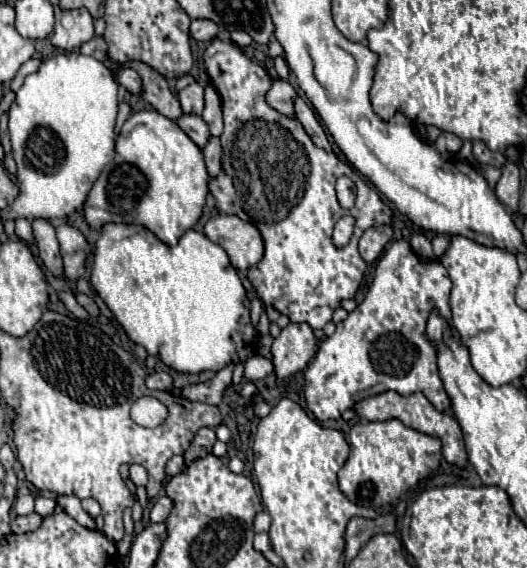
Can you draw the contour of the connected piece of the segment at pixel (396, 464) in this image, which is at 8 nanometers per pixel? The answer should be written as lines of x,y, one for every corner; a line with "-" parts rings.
399,420
355,424
347,436
351,454
339,470
339,488
349,502
381,510
395,504
403,494
413,490
419,480
427,478
439,468
441,442
433,436
407,428

